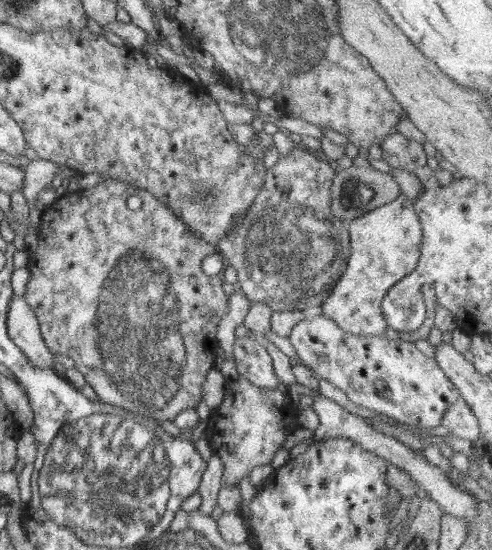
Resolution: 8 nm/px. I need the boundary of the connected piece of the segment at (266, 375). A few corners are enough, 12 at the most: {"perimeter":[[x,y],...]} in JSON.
{"perimeter":[[236,339],[232,351],[241,378],[280,388],[261,340]]}

